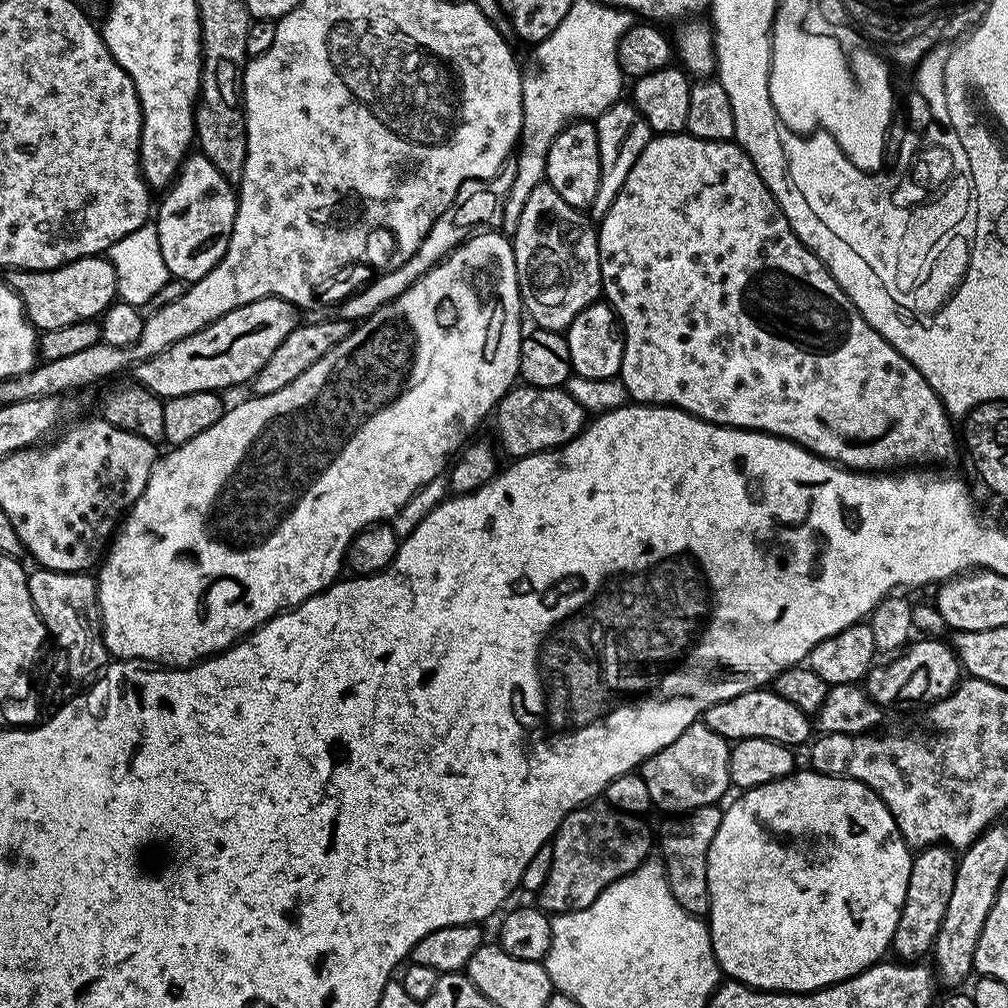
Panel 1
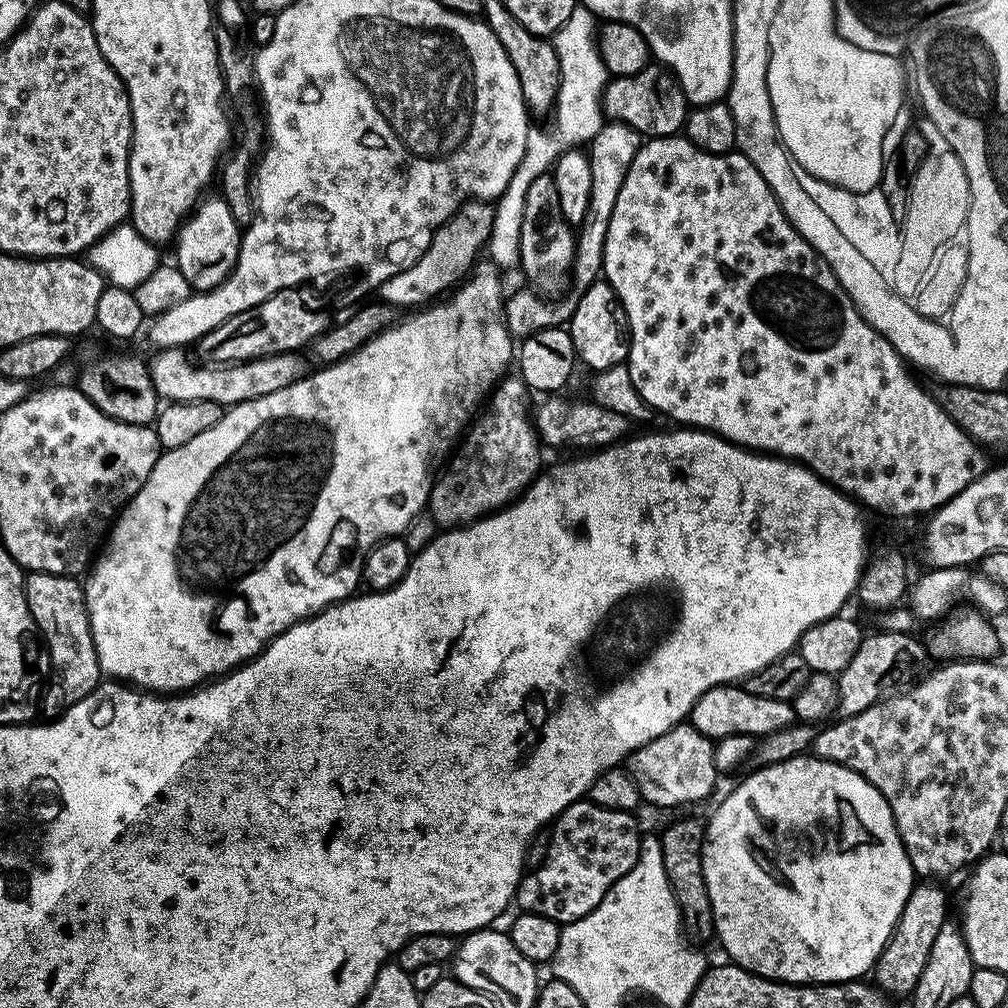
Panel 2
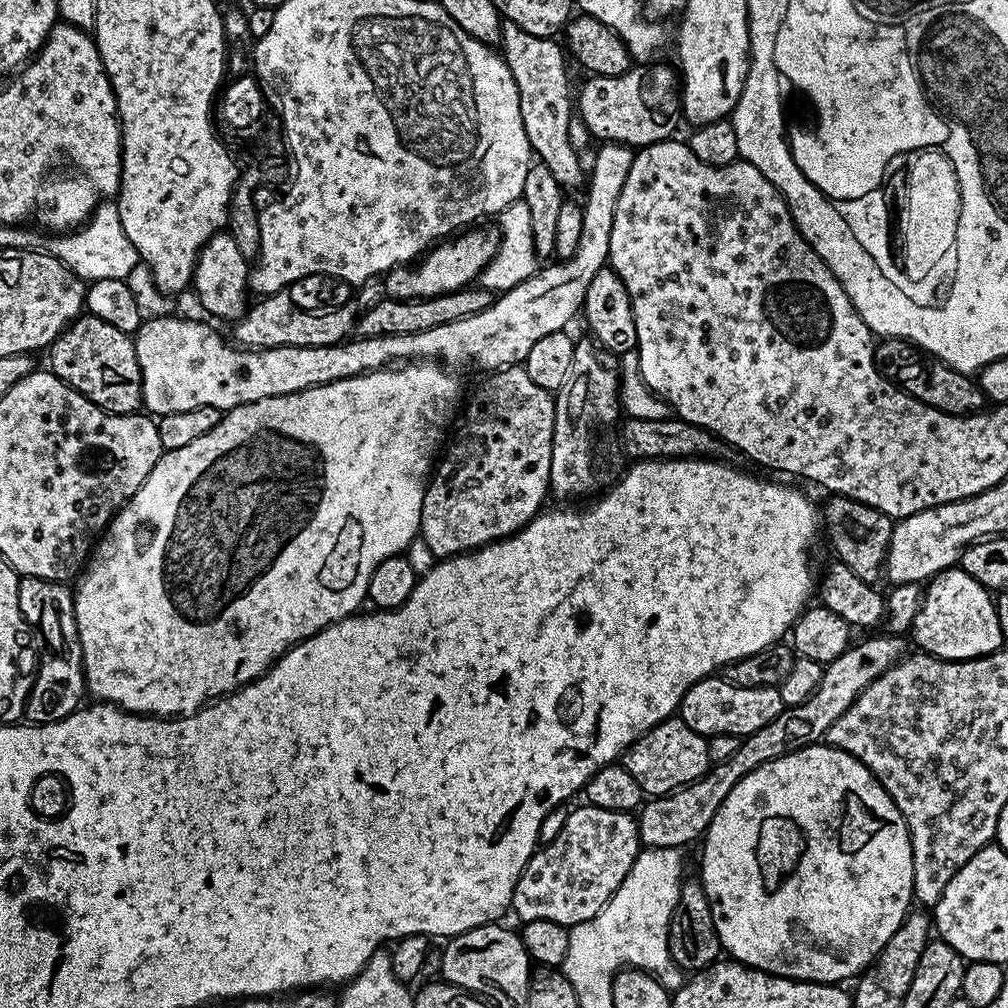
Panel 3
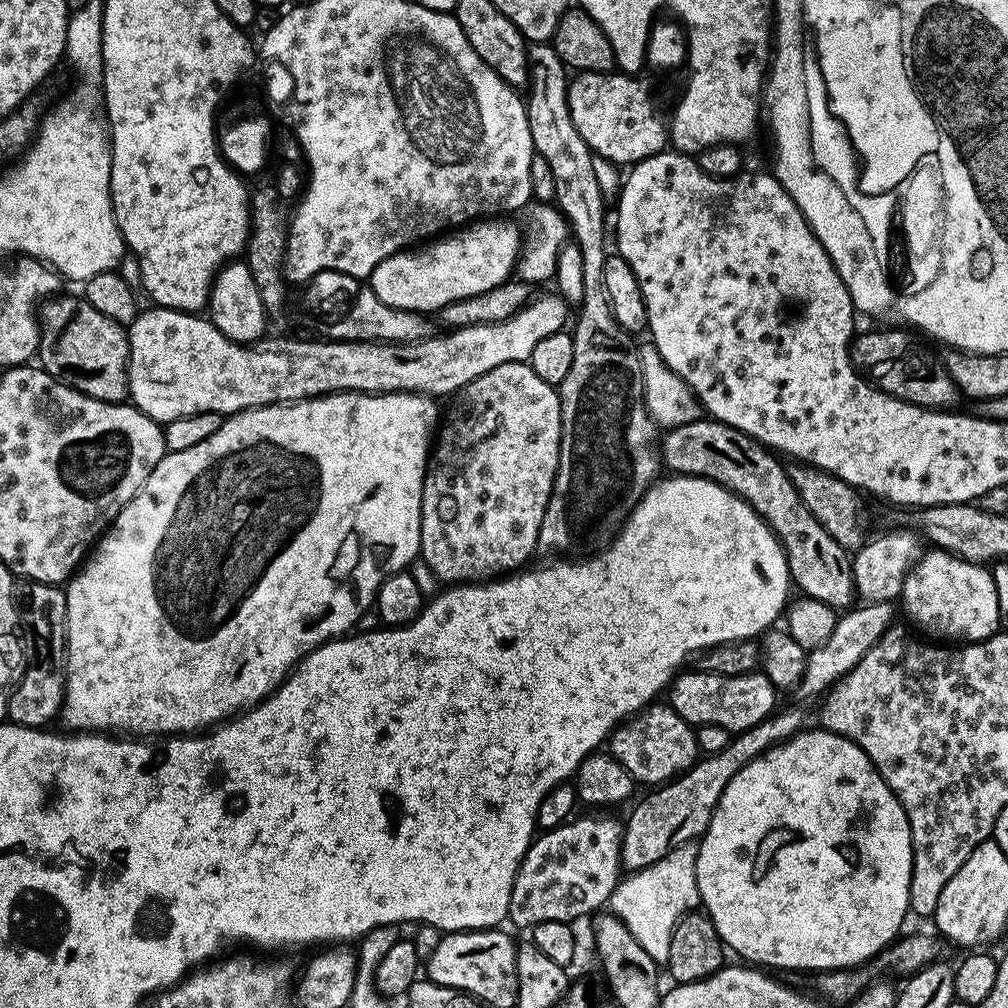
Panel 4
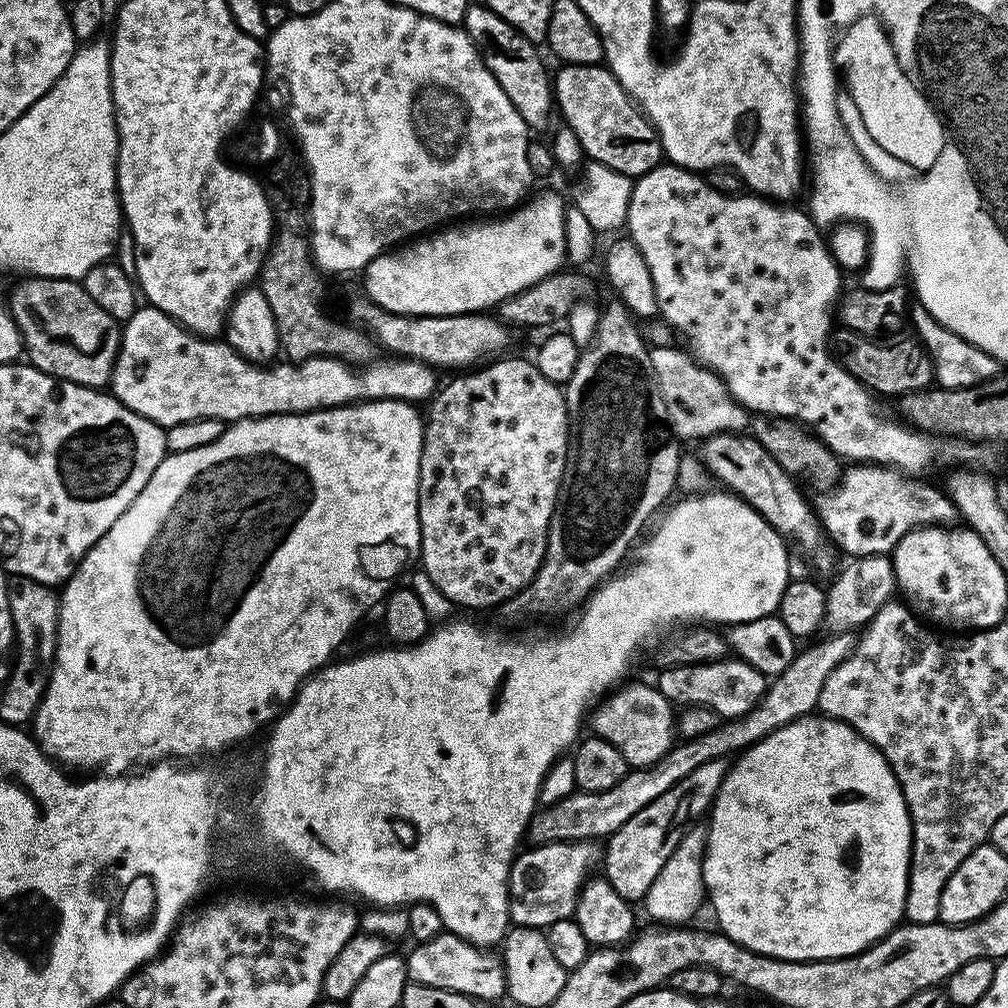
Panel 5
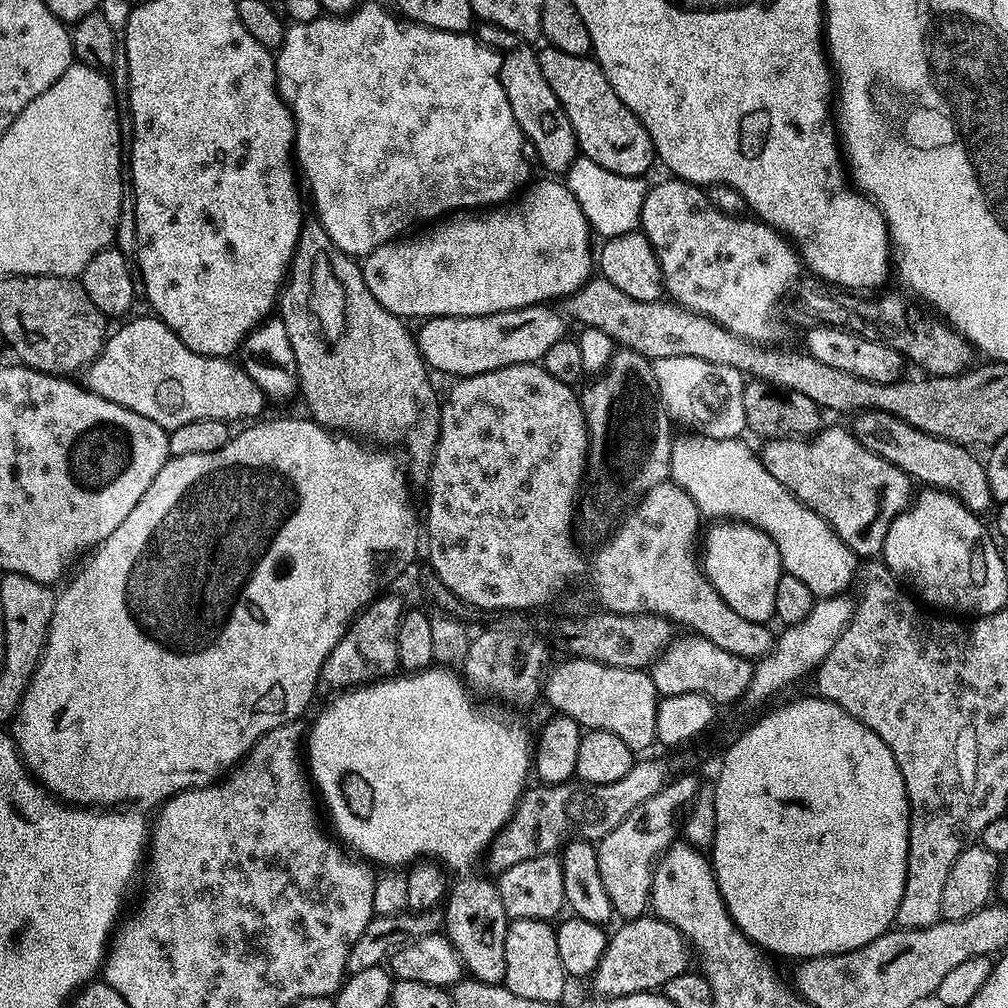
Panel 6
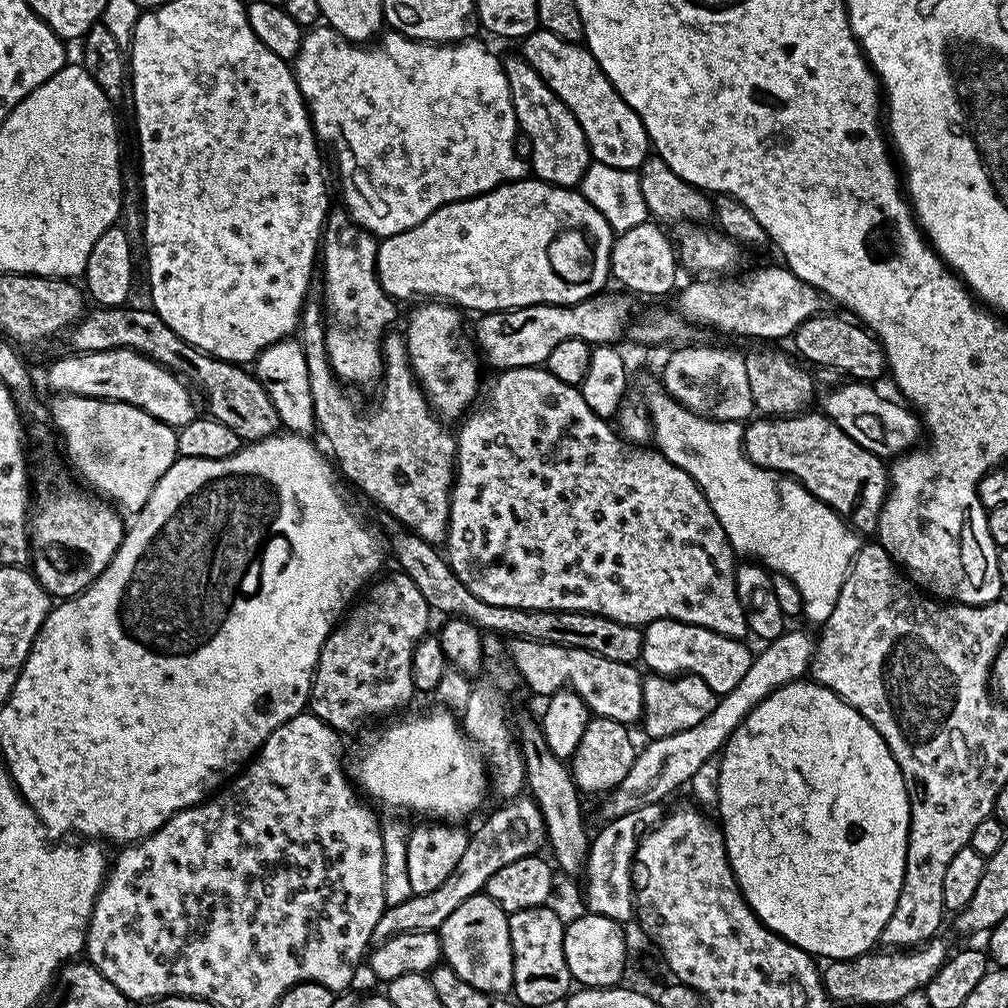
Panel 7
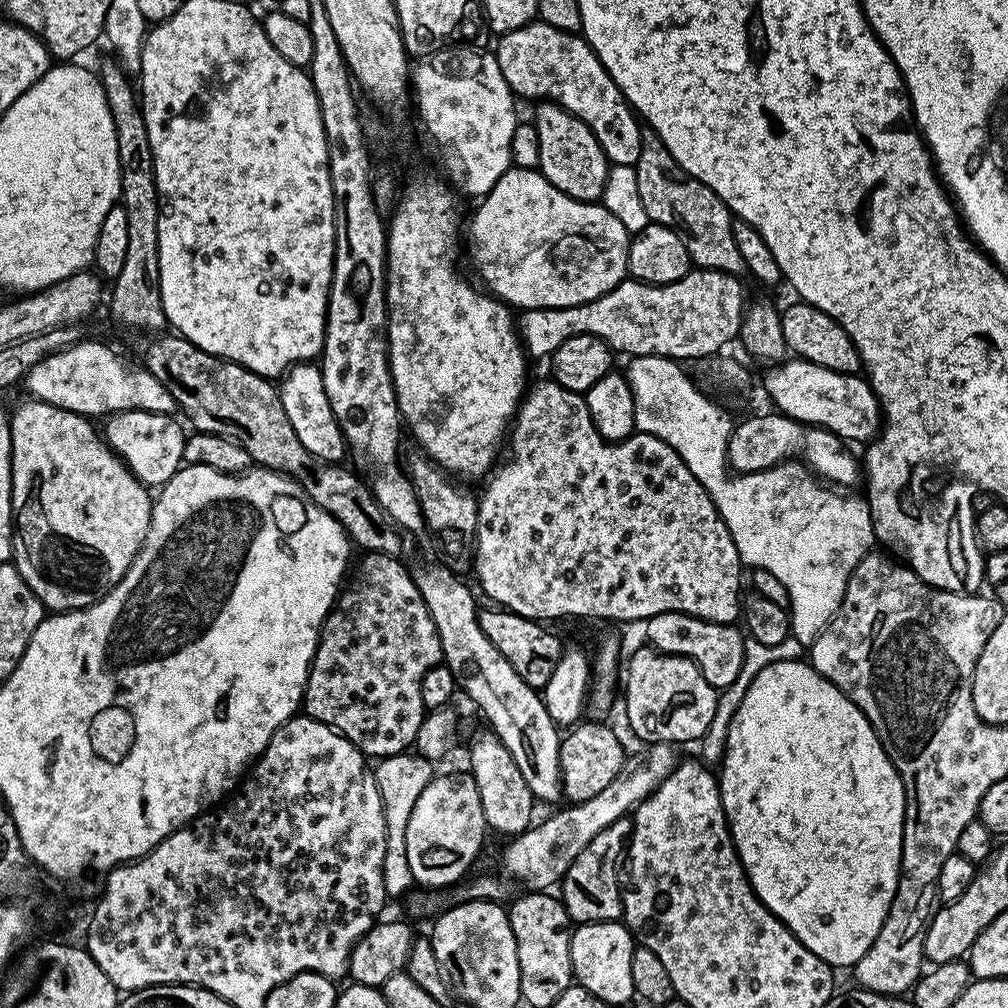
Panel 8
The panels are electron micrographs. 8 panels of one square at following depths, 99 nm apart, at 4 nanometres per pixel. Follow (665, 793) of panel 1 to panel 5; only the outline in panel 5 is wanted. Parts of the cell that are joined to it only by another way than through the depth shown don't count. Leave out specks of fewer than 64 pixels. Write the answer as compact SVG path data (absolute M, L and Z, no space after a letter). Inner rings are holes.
M632 683L619 685L591 709L591 731L618 749L618 754L626 758L629 769L649 768L673 748L678 736L676 716L673 704L663 696L655 683Z

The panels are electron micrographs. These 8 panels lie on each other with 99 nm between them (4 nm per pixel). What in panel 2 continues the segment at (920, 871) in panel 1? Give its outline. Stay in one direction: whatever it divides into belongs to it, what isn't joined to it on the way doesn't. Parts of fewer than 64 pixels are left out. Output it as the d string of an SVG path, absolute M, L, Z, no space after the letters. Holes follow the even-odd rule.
M913 883L910 898L906 898L906 906L902 906L902 914L882 950L882 954L876 959L875 987L889 997L911 997L912 992L918 986L918 978L922 978L922 970L926 970L926 962L930 958L934 938L938 938L938 930L942 930L942 926L949 923L948 896L936 884L939 883Z

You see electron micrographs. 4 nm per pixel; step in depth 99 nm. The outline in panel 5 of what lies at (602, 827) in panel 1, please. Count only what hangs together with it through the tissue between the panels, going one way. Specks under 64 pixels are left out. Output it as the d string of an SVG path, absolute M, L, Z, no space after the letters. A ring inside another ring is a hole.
M578 840L575 844L538 844L529 847L529 852L521 851L512 861L512 869L508 875L508 914L513 925L522 928L538 928L547 930L550 925L559 920L569 919L576 911L576 903L580 890L593 875L592 867L602 860L602 848L599 843L590 840Z

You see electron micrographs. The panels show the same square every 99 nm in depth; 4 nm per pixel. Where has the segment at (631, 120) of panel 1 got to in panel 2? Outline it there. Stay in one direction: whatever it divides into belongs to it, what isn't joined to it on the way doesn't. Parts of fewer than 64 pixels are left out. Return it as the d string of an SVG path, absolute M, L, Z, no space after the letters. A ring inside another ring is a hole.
M606 122L602 130L587 145L586 151L590 162L590 206L586 206L586 218L579 225L576 238L576 262L574 265L574 280L580 283L581 289L589 288L601 275L604 267L604 247L606 246L606 230L610 230L610 214L614 214L614 202L618 202L618 193L622 191L622 182L626 182L626 174L630 174L630 166L638 154L642 143L642 137L638 130L634 130L625 124Z

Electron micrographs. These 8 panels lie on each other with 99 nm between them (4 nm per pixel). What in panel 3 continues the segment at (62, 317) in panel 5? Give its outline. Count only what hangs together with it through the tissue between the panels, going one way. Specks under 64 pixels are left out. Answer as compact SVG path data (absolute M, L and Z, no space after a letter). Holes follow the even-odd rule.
M81 314L53 342L51 352L50 371L103 412L130 416L141 411L144 403L142 374L138 366L136 342L129 333L102 322L102 318Z

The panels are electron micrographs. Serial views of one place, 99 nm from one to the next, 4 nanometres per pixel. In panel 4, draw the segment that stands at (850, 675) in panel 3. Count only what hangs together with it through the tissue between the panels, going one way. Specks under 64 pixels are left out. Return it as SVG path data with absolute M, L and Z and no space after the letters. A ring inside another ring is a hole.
M784 708L773 711L762 722L744 732L735 733L728 745L720 752L713 752L697 759L687 772L680 773L675 780L653 787L649 796L635 801L636 809L622 824L620 838L620 863L629 873L642 870L654 862L658 862L667 852L686 843L703 837L708 828L710 818L722 798L722 790L754 758L763 752L769 752L774 746L786 742L791 736L797 736L805 727L804 712L800 708Z

